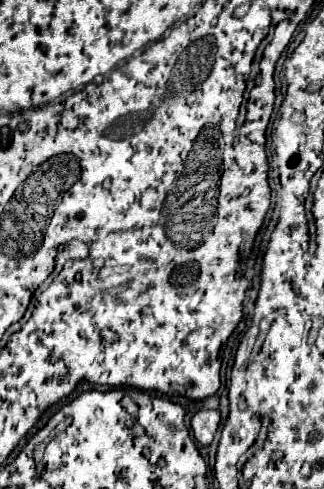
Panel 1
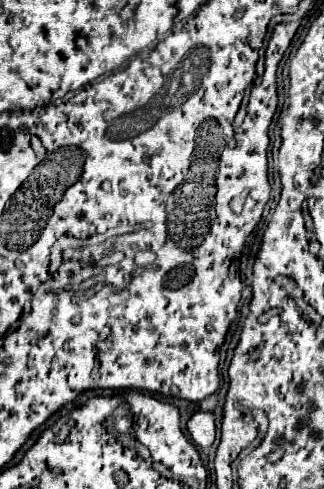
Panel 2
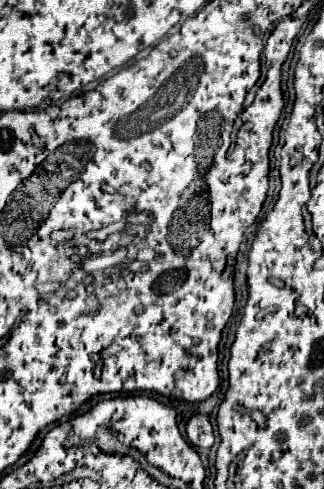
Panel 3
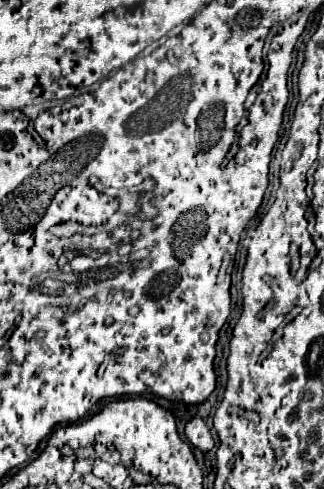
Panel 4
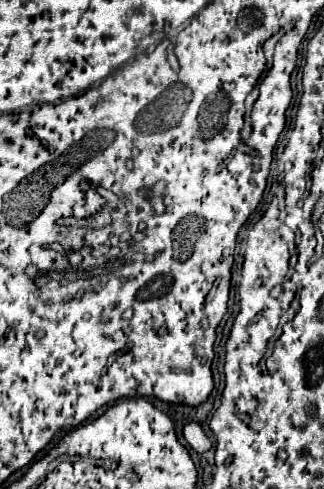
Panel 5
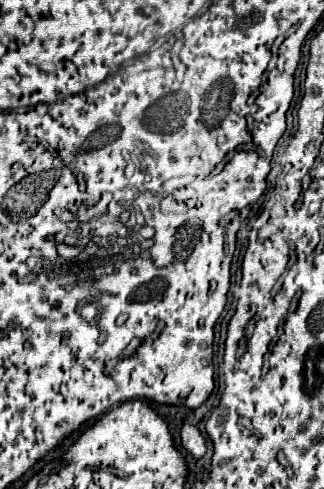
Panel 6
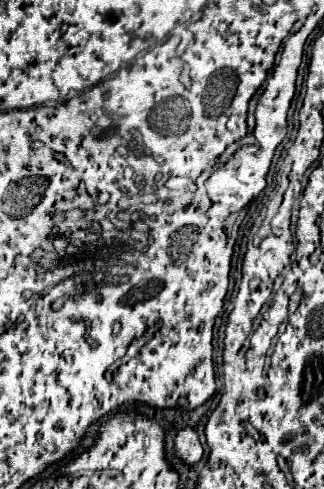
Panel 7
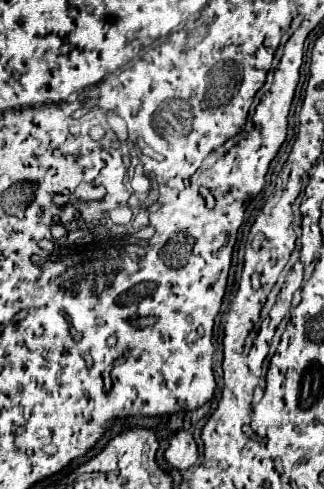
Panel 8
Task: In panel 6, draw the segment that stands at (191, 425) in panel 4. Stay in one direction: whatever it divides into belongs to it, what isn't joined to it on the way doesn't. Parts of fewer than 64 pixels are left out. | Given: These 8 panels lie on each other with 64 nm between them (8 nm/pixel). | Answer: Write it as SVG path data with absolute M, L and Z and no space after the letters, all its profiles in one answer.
M190 424L184 426L180 430L180 442L196 460L202 458L204 452L206 452L206 440L204 440L204 436L200 434L200 430L196 426L190 426Z

